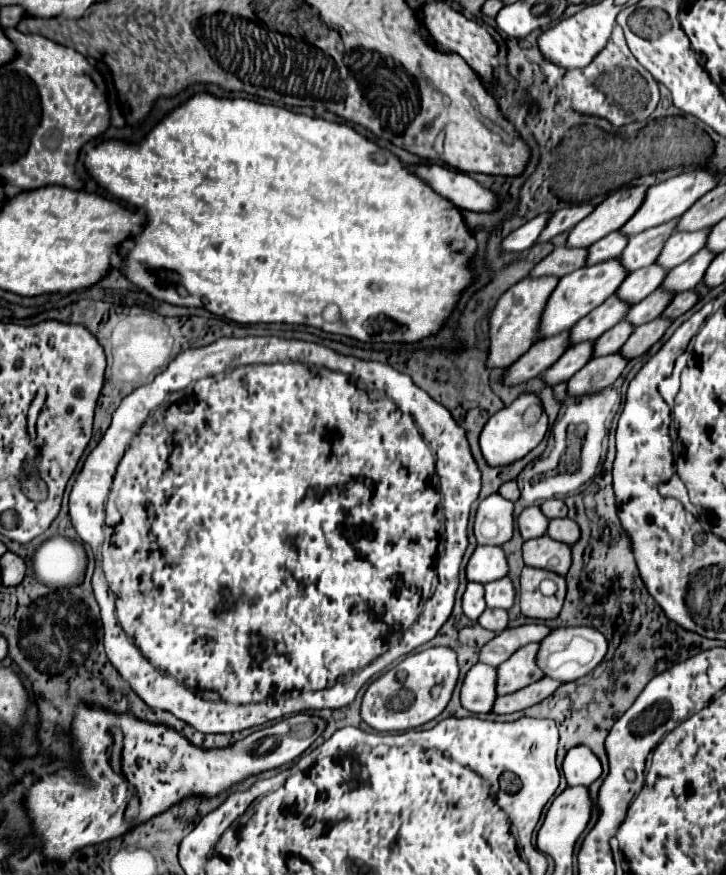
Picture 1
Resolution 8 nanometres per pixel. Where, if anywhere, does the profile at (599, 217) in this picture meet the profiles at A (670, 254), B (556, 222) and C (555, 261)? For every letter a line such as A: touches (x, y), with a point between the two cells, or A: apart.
A: apart
B: touches (583, 219)
C: touches (576, 246)

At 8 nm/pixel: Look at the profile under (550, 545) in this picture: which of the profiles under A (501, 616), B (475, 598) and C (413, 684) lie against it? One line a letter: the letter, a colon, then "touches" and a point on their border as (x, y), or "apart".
A: apart
B: apart
C: apart

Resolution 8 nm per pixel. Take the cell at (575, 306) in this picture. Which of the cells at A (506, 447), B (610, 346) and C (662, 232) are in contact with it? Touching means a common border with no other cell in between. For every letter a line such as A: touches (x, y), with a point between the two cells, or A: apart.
A: apart
B: apart
C: touches (623, 265)

